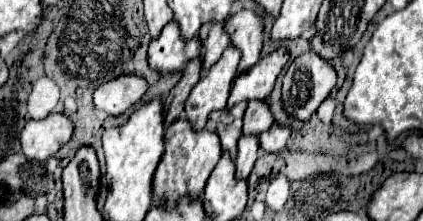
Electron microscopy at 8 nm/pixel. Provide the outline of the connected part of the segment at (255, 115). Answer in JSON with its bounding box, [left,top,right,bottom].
[244,101,274,135]

